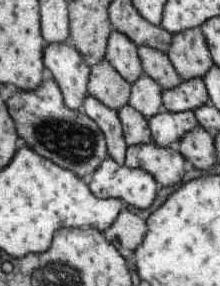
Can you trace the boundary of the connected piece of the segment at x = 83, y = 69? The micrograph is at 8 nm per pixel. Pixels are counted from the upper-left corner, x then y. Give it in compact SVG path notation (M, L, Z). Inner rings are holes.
M68 42L46 44L43 48L42 64L51 72L51 77L62 93L63 103L69 109L80 109L87 94L86 85L90 74L90 67L82 60L80 53Z

